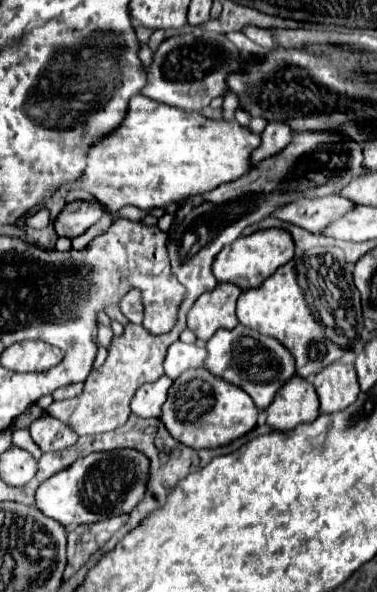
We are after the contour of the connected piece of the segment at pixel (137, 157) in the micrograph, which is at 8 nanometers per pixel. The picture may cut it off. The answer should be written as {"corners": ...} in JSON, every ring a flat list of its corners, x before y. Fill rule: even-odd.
{"corners":[[145,95,131,97,127,115,119,125,119,129,103,137,87,151,87,169,83,177,67,187,67,189,85,189,95,199,99,199,109,207,107,216,103,216,84,234,72,239,72,248,83,249,95,237,105,233,119,213,119,209,125,205,135,205,139,209,165,207,169,203,179,203,193,195,203,195,207,191,213,191,221,183,229,183,243,177,253,167,251,151,257,149,259,143,261,135,239,125,235,119,209,119,197,111,179,111,177,107,167,107,159,101,147,99]]}

